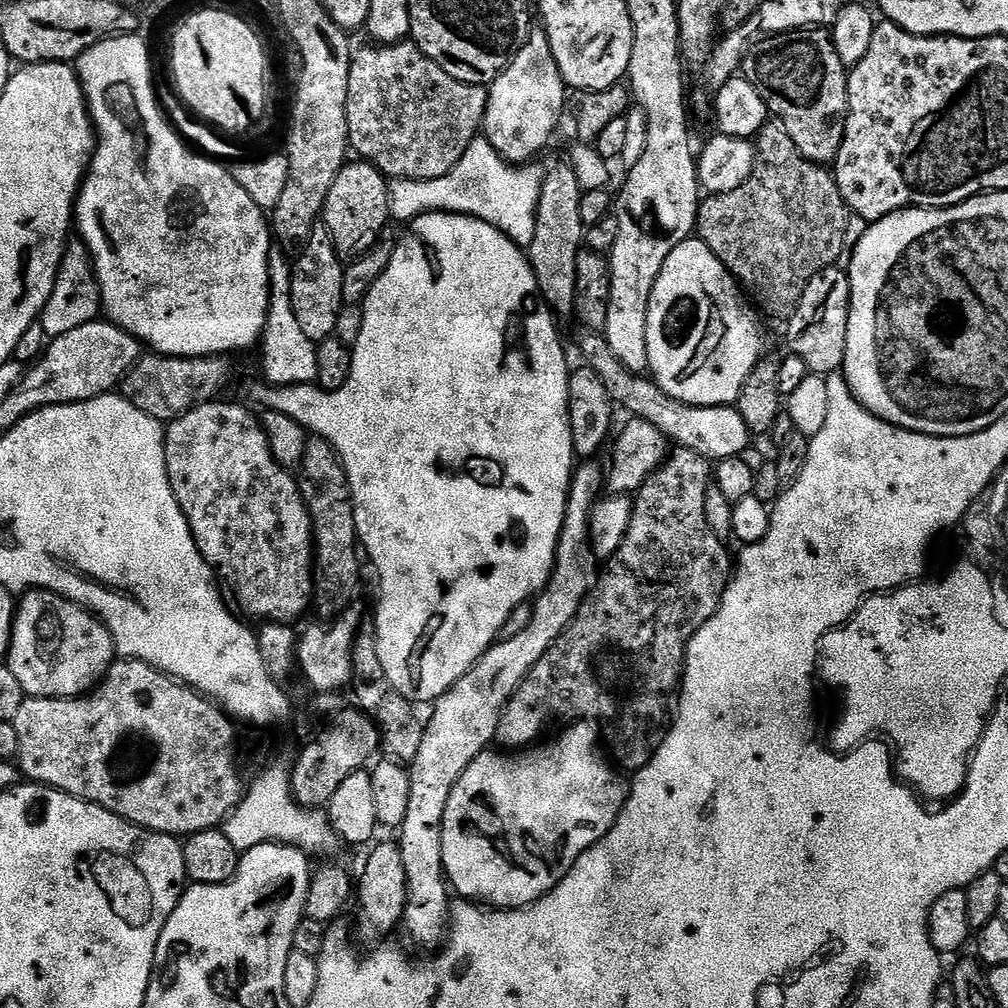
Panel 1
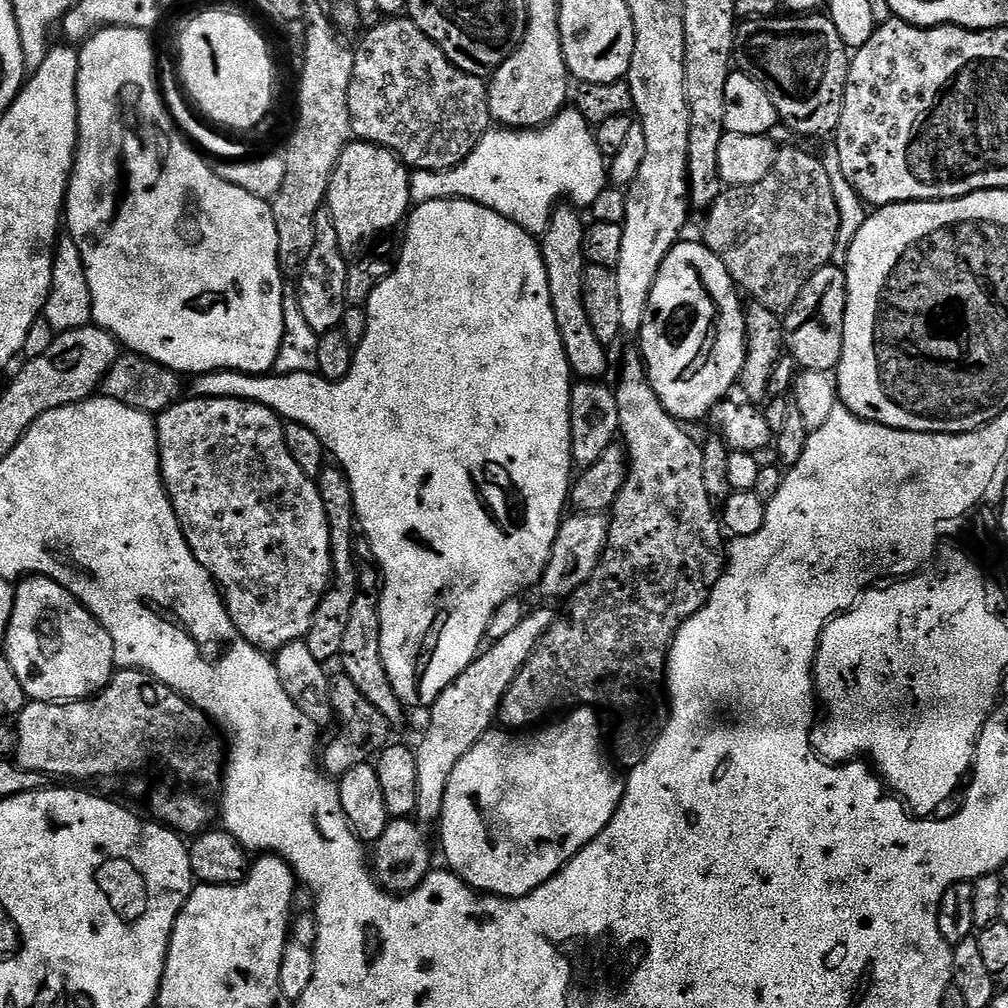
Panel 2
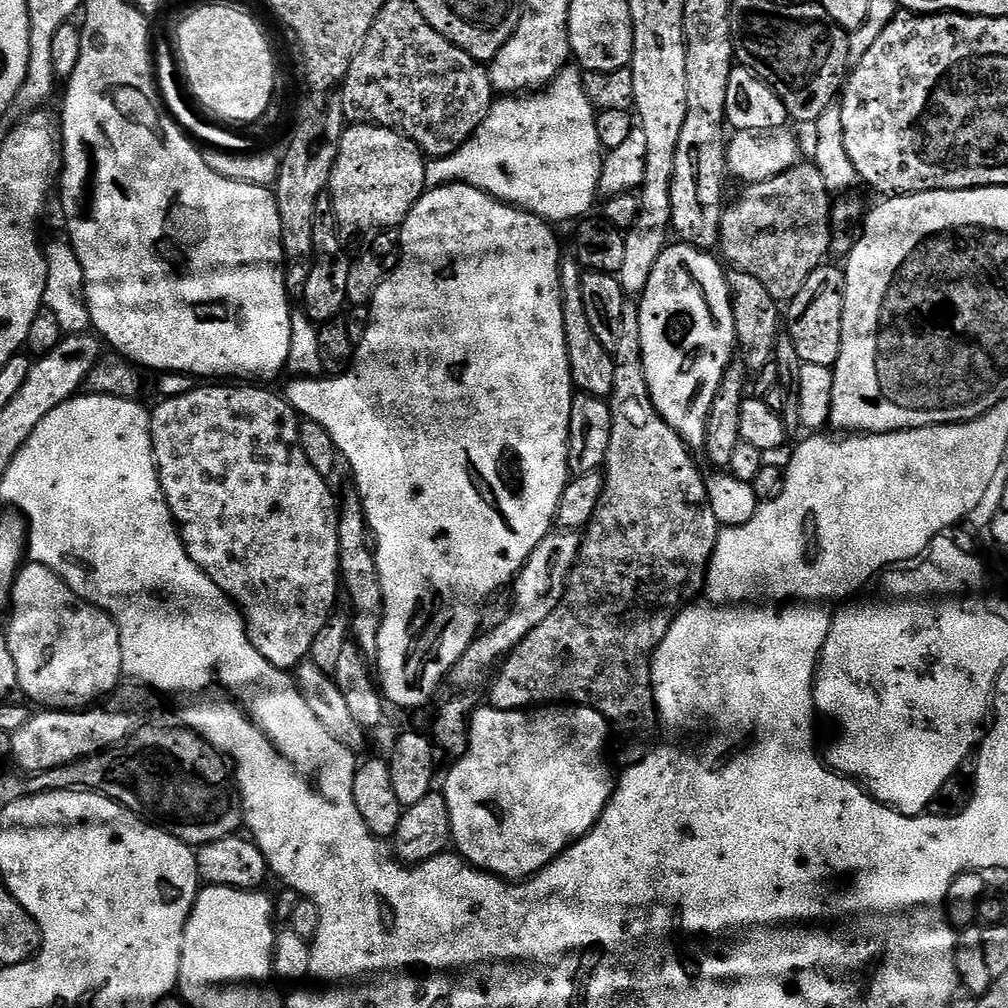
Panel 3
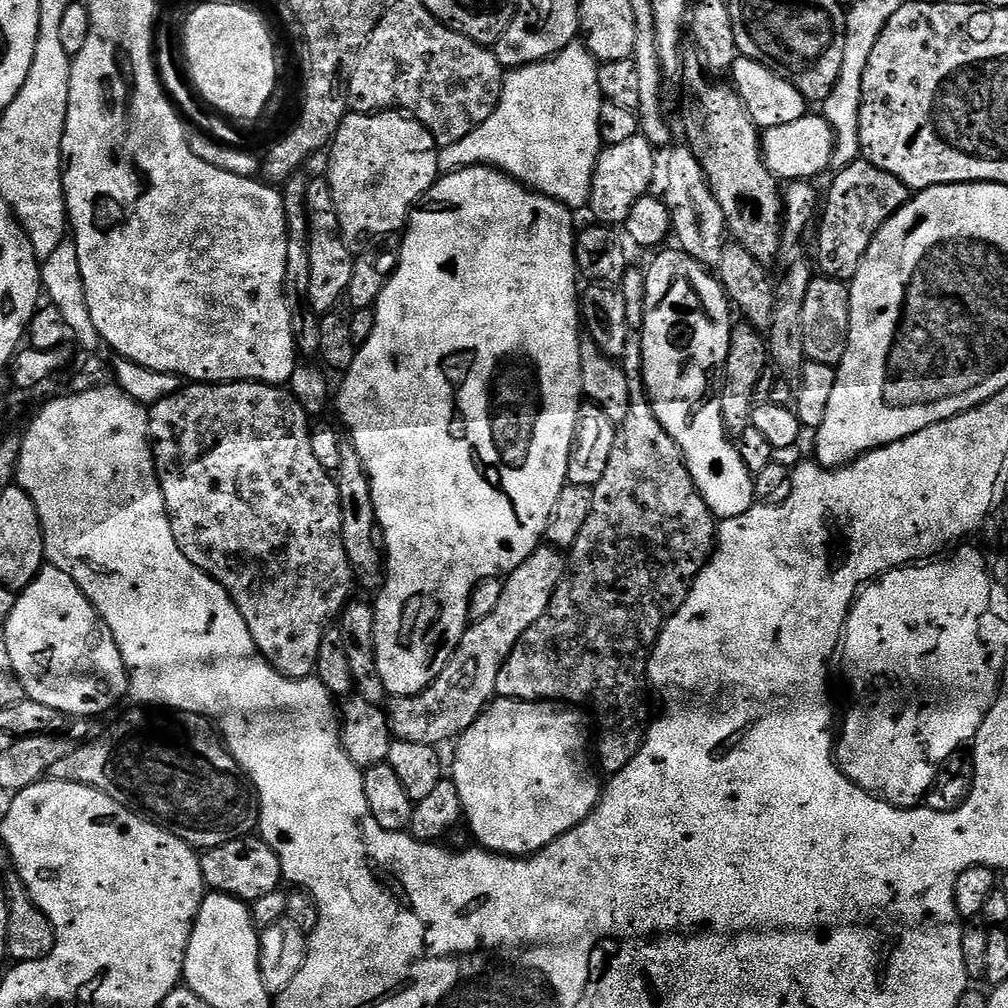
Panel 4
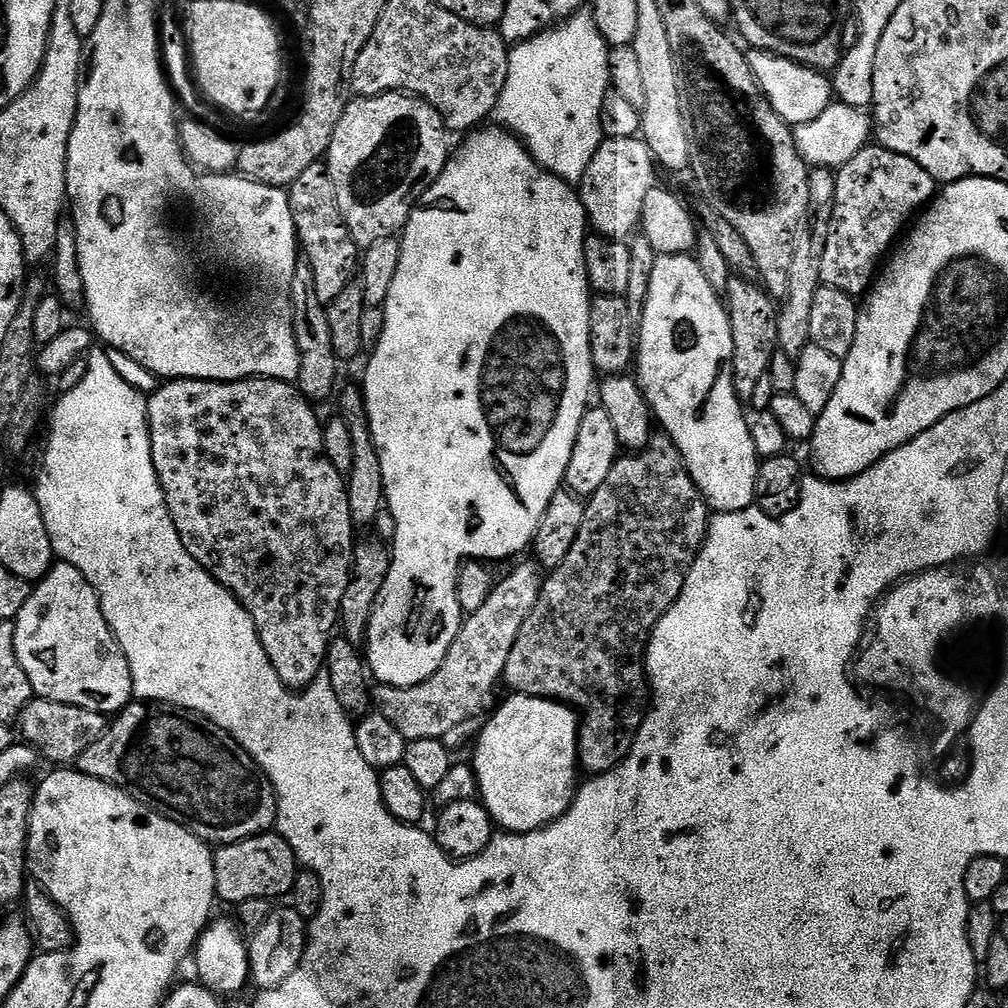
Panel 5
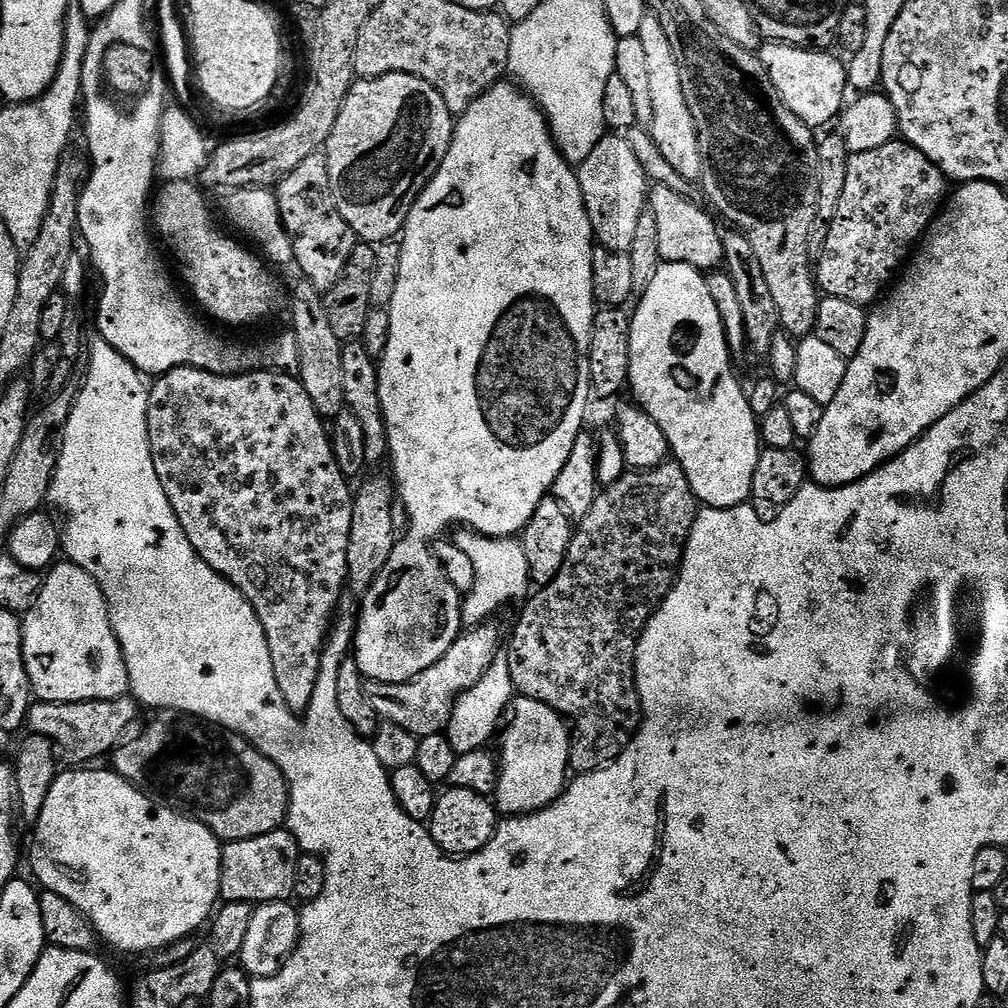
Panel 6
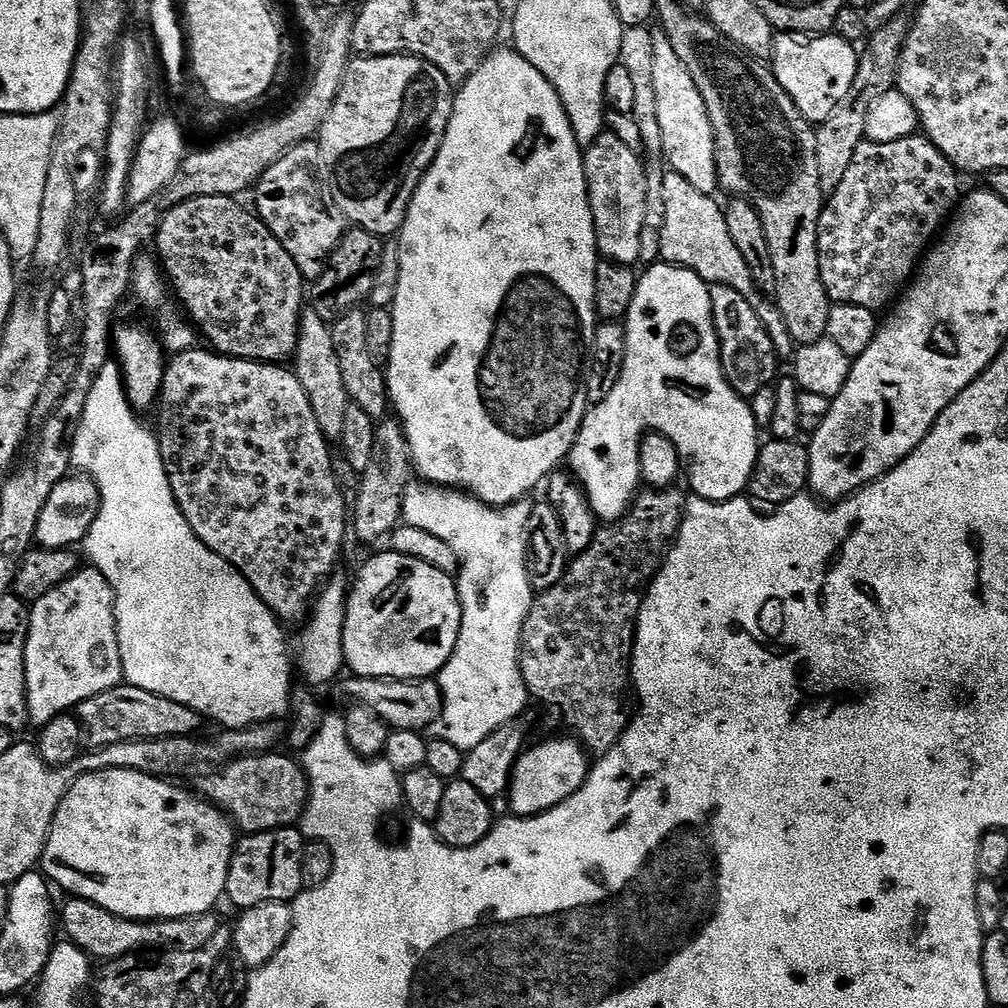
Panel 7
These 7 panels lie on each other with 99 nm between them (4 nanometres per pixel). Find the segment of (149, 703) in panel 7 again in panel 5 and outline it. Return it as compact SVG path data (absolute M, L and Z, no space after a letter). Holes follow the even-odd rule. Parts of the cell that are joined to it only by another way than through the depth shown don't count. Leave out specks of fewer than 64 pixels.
M39 698L29 700L18 715L18 732L23 743L32 745L45 761L53 760L56 766L68 766L75 762L86 746L98 742L105 727L105 713Z

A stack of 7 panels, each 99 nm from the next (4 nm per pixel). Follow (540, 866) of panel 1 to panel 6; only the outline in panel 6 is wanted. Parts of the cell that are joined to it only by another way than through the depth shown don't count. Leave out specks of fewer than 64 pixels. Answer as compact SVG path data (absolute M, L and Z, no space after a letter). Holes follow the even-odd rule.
M517 695L510 705L510 712L511 716L513 715L512 721L510 721L510 716L507 721L508 729L506 729L507 724L503 729L504 737L502 737L503 732L499 737L499 740L501 739L500 752L498 751L500 777L496 783L494 804L501 813L515 818L538 812L541 808L551 808L556 803L556 799L564 795L566 781L570 776L568 755L572 749L572 737L565 717L561 716L559 712L555 712L550 706L546 706L546 702L538 702L529 696Z

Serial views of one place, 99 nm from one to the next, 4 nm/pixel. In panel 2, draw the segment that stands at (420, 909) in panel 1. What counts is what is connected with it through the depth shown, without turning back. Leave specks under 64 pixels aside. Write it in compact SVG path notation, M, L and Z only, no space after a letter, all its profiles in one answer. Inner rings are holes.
M536 608L533 612L531 609L524 615L521 624L506 634L506 638L488 646L492 648L485 647L476 661L466 666L466 670L462 670L462 674L458 674L458 678L454 678L451 686L442 690L440 697L432 704L432 717L428 720L424 741L414 748L418 762L418 802L415 815L421 821L439 821L446 786L450 774L454 774L454 766L458 766L458 762L462 762L469 750L493 727L506 690L522 666L526 666L526 658L534 654L534 646L538 646L556 618L557 613L548 608Z

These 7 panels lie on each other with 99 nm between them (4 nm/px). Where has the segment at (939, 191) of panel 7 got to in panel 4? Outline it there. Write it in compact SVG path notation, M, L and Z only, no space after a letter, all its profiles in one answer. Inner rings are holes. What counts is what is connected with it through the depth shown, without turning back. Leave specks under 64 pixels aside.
M859 159L853 162L850 166L846 166L845 168L839 169L835 173L836 177L832 180L832 185L828 188L828 201L823 201L822 204L822 215L818 220L818 228L820 224L820 268L819 271L823 273L825 276L830 276L834 280L842 280L845 282L851 281L852 277L855 276L856 271L858 270L858 266L862 262L862 258L866 254L866 250L870 250L870 246L872 245L872 239L876 237L878 234L878 230L894 215L897 210L901 208L903 204L907 204L910 199L910 189L902 183L897 176L894 174L890 174L886 170L882 170L878 166L874 166L869 160Z

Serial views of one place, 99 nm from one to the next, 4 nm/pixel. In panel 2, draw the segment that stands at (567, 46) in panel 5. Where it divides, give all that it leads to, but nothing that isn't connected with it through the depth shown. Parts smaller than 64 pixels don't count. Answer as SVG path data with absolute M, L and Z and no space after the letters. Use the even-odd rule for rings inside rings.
M565 107L563 112L560 112L553 118L549 124L543 124L540 128L506 128L503 126L493 127L487 132L478 142L478 146L474 146L474 150L469 154L462 163L456 168L450 168L446 172L421 172L419 170L411 173L410 179L412 181L412 198L416 204L425 204L431 200L473 200L482 206L486 206L490 210L494 210L498 214L502 214L506 218L510 218L510 222L514 222L518 226L522 226L525 230L532 233L533 236L543 237L544 231L548 228L548 223L552 217L552 212L561 203L560 200L565 196L565 201L571 202L577 209L587 209L594 202L594 198L598 198L598 194L602 194L604 188L609 187L610 172L606 167L606 157L598 150L598 142L596 141L596 133L593 125L589 124L586 117L581 112L577 112L575 107Z

